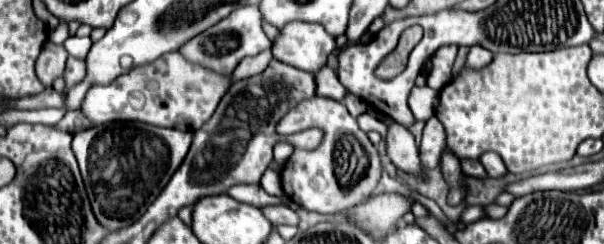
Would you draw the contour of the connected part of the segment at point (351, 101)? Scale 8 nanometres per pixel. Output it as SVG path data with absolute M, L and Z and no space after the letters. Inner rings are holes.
M348 91L344 100L348 111L355 117L361 114L361 109L363 109L365 112L366 107L368 107L366 101L360 99L359 97L356 97L354 94Z

